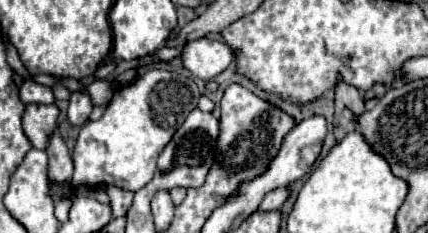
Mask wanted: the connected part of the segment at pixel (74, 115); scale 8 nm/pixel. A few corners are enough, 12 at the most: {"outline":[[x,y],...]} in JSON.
{"outline":[[73,93],[67,119],[77,127],[87,123],[93,103],[89,95]]}

